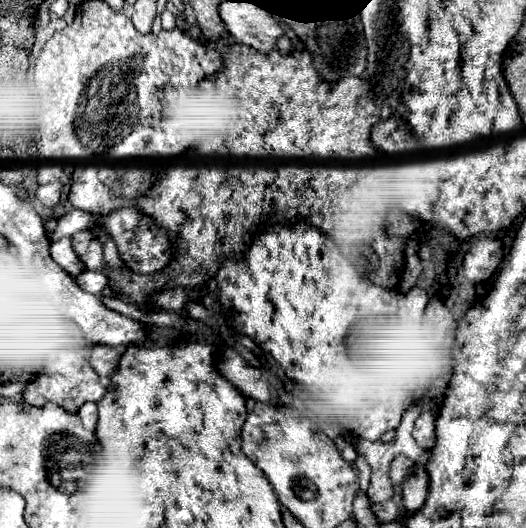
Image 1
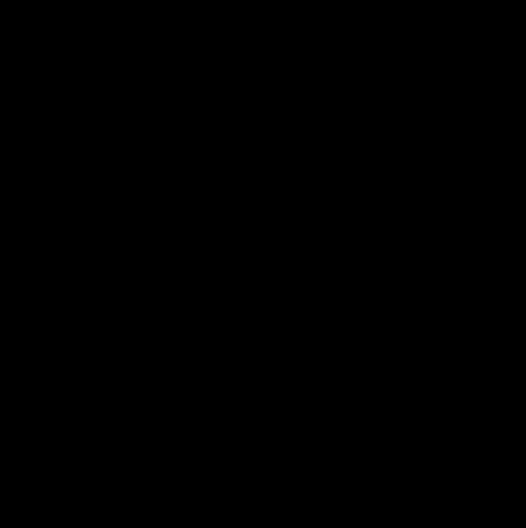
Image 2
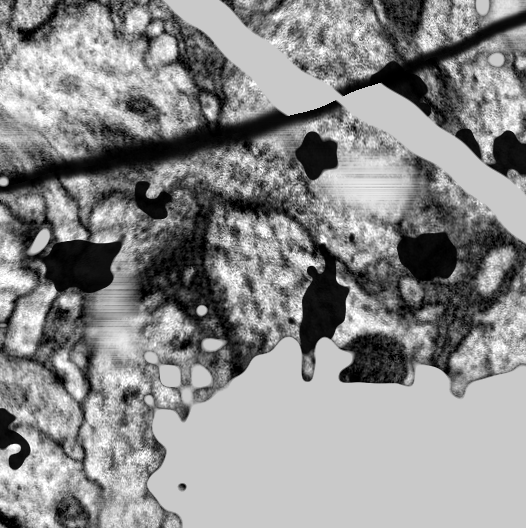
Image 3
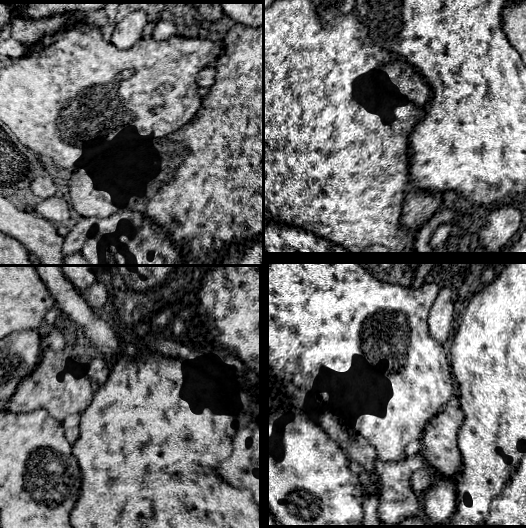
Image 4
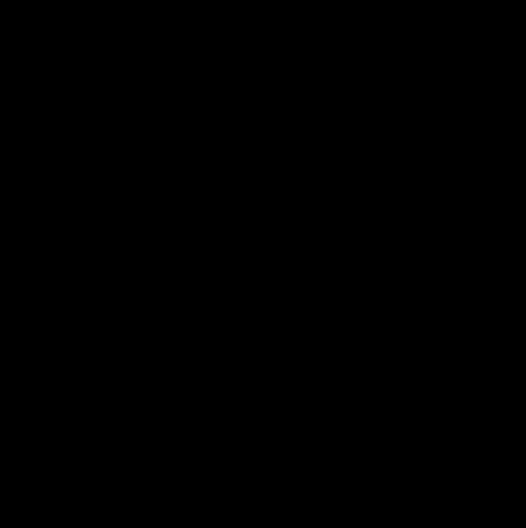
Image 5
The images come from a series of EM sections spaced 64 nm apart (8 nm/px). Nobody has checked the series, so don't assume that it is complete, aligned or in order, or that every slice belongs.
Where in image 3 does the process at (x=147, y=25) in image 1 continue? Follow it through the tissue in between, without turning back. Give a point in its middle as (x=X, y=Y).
(x=136, y=21)

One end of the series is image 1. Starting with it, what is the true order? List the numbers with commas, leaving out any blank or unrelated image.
1, 4, 3

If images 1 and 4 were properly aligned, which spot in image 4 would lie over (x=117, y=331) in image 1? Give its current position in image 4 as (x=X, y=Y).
(x=112, y=346)

